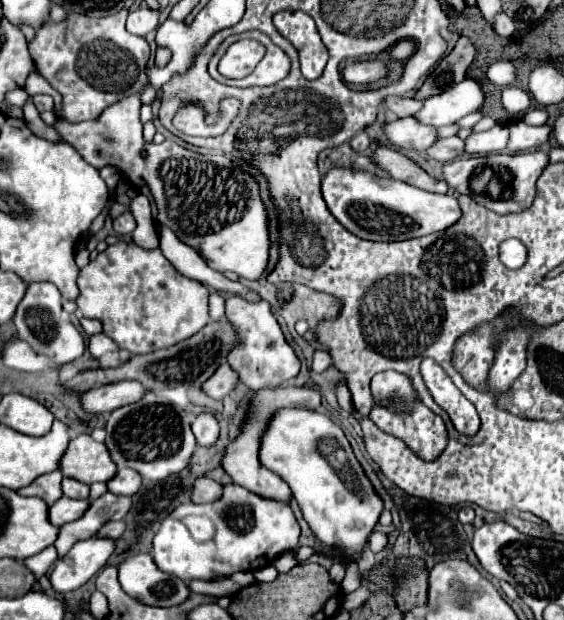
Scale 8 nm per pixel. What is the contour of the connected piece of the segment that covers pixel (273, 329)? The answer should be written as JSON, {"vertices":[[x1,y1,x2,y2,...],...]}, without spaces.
{"vertices":[[234,295,225,301,225,315,238,334,238,344,228,352,226,360,238,372,242,384,256,390,272,388,280,386,300,372,300,360,294,354,292,346,286,342,266,300,252,303]]}

